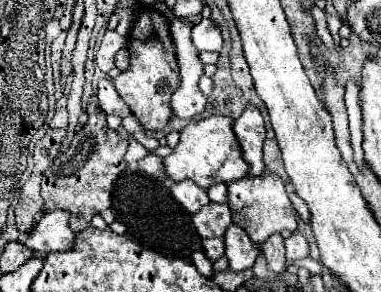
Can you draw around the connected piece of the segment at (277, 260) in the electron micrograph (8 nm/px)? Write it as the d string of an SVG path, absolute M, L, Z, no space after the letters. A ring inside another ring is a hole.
M273 233L267 241L261 243L261 251L265 253L267 259L267 267L269 271L281 275L287 269L287 261L285 261L285 247L283 247L283 237L279 233Z

